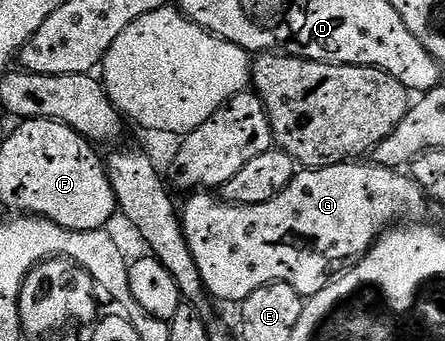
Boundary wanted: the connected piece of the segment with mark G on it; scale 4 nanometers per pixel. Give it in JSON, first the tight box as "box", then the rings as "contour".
{"box":[181,161,425,304],"contour":[[[348,161],[338,163],[332,167],[316,167],[314,169],[303,169],[296,174],[292,183],[287,186],[281,193],[277,193],[277,197],[273,197],[273,201],[261,201],[261,205],[241,205],[240,203],[225,203],[222,198],[213,196],[211,193],[195,193],[190,196],[191,199],[187,204],[182,204],[181,218],[183,220],[183,232],[187,238],[189,245],[189,253],[193,253],[193,261],[197,261],[197,269],[201,269],[201,281],[203,287],[207,291],[208,296],[213,300],[220,299],[223,303],[242,304],[243,300],[249,297],[249,293],[253,293],[257,289],[261,289],[270,283],[288,283],[293,285],[293,289],[297,289],[297,293],[304,297],[310,297],[321,293],[321,289],[325,289],[344,271],[350,271],[355,264],[361,262],[367,252],[375,246],[376,239],[383,234],[384,231],[396,226],[406,215],[415,215],[411,217],[419,217],[423,211],[423,201],[425,202],[425,194],[410,174],[404,173],[402,170],[393,167],[381,167],[372,165],[367,161]]]}

